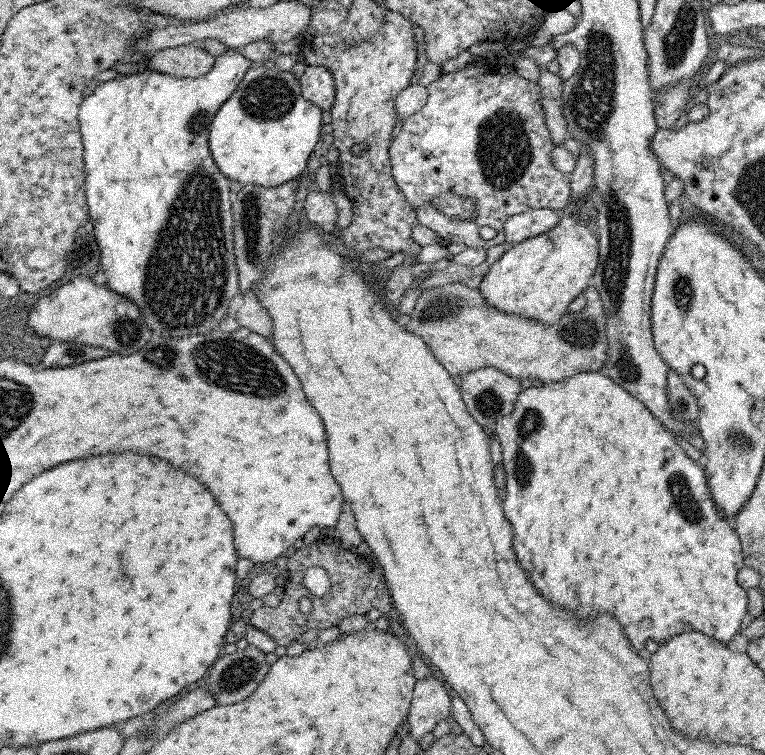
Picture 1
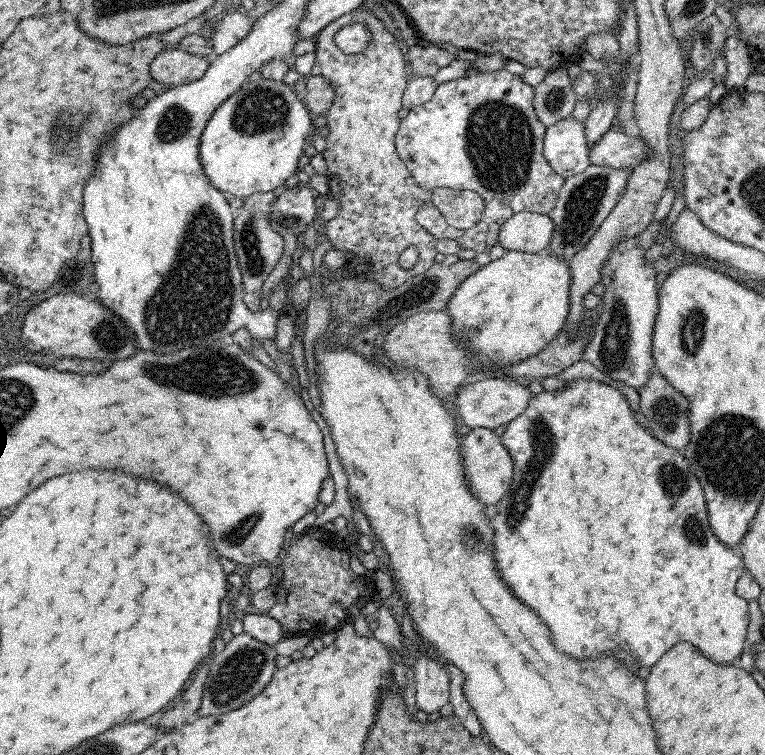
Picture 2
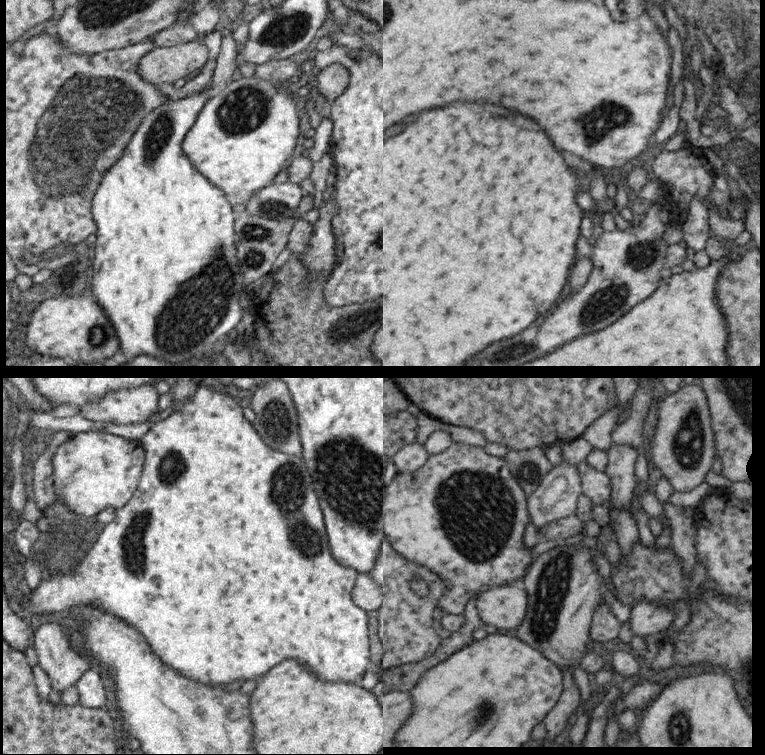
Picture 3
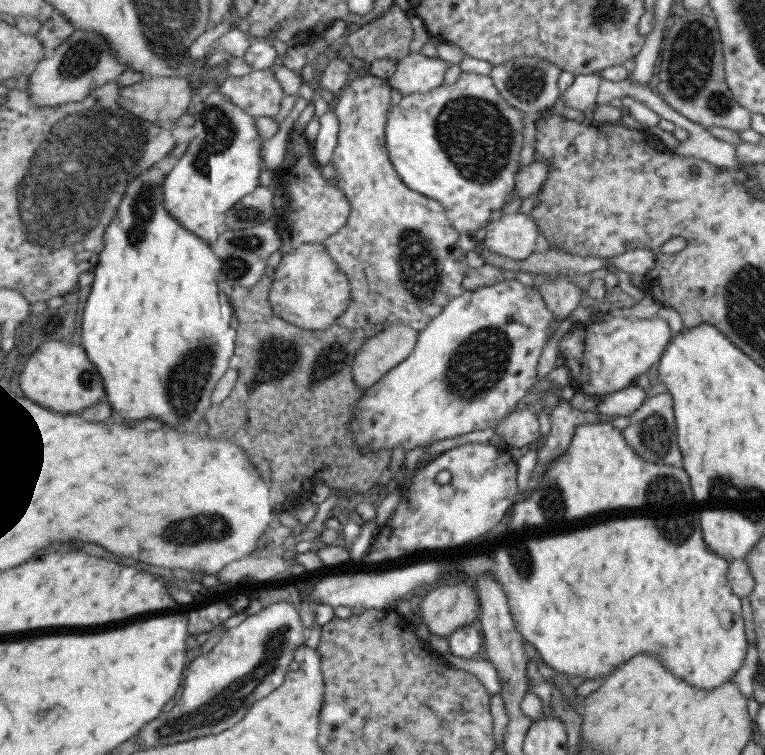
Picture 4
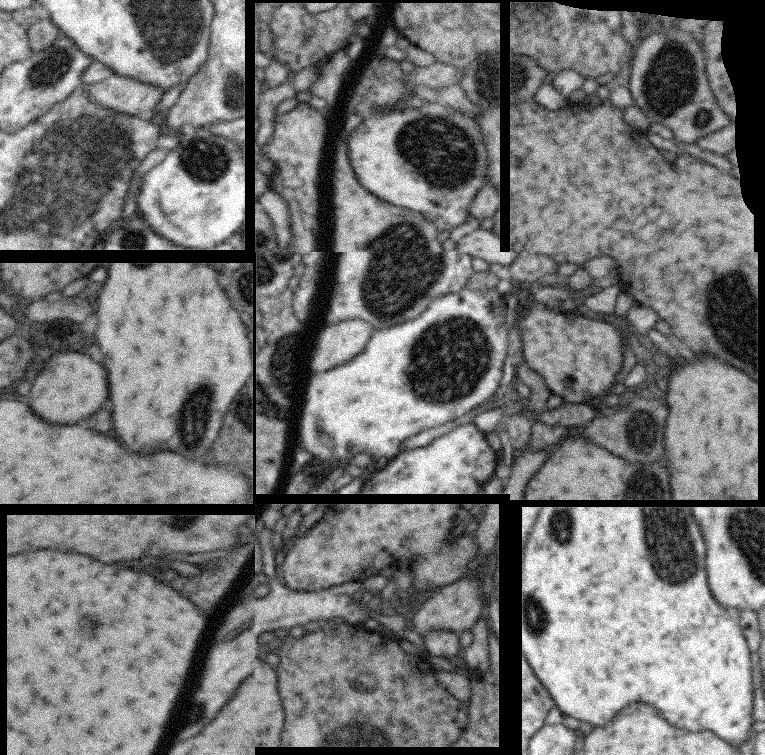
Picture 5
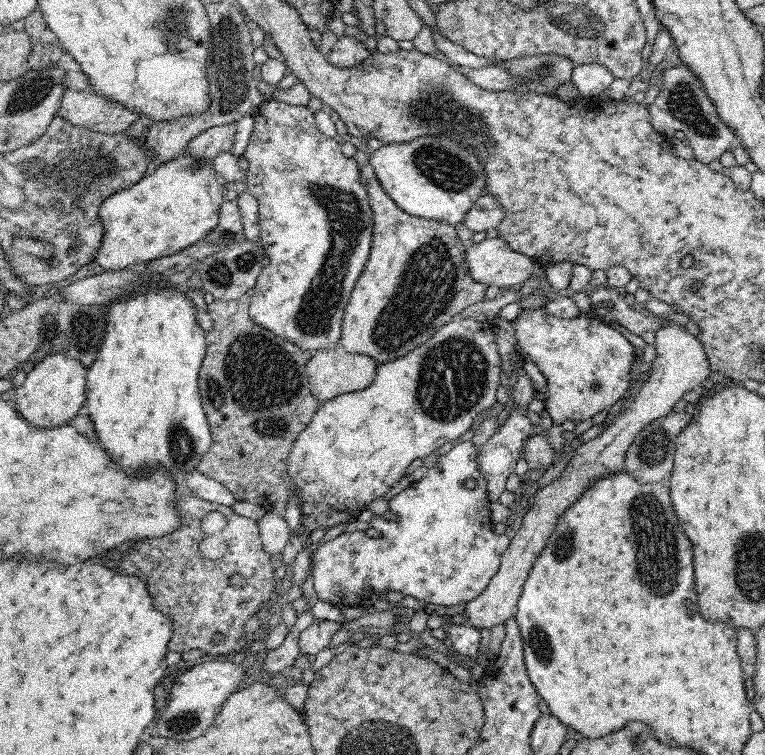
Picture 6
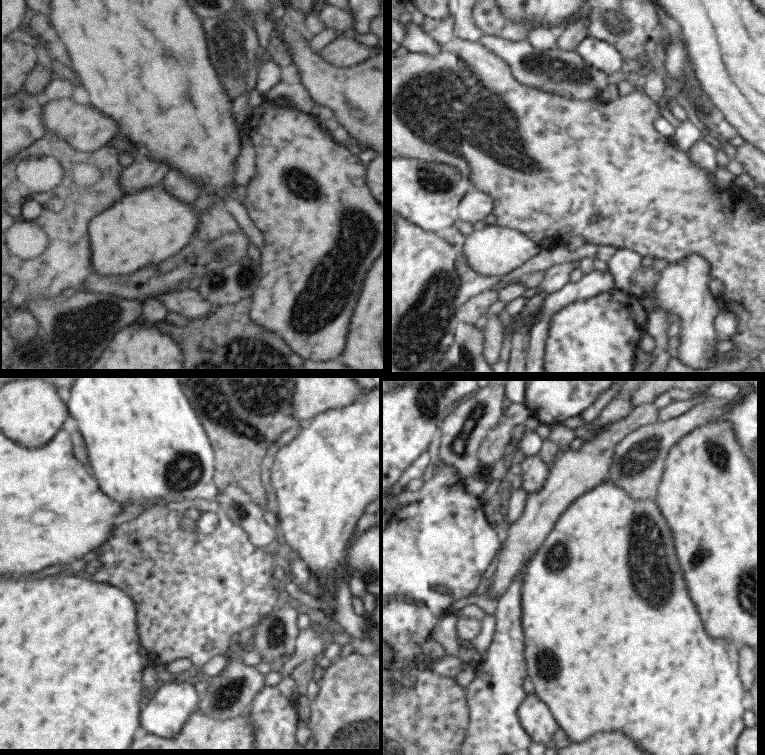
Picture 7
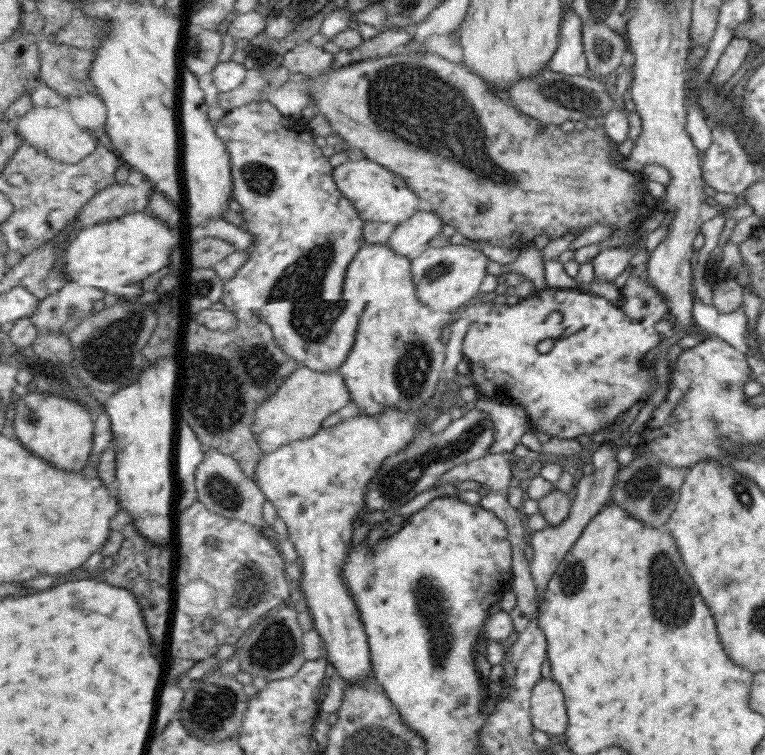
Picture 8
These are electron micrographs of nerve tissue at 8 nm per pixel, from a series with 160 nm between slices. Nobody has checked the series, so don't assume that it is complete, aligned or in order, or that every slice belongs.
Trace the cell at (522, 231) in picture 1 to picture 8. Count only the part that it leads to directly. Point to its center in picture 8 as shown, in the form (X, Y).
(445, 277)

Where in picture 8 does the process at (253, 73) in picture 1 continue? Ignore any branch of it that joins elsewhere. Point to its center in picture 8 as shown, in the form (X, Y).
(107, 259)

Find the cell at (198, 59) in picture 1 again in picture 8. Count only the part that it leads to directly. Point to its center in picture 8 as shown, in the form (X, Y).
(51, 130)

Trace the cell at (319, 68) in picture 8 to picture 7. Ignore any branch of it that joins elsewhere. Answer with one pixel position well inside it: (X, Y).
(346, 52)

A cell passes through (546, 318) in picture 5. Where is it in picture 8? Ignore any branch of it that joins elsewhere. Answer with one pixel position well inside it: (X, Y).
(579, 388)

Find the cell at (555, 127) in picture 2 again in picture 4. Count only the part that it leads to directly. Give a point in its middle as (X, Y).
(581, 95)

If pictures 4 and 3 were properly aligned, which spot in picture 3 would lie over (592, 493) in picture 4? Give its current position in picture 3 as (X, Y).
(210, 481)

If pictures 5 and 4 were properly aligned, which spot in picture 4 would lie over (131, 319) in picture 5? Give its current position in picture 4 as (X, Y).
(120, 324)

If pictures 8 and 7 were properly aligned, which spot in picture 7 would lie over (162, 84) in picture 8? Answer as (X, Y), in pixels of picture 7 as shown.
(158, 84)

